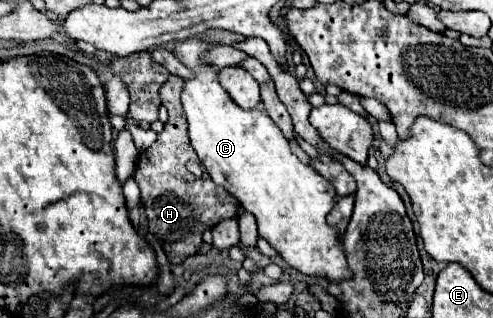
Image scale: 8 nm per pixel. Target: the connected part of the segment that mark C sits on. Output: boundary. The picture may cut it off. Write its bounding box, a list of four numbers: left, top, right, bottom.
[175,42,353,282]

